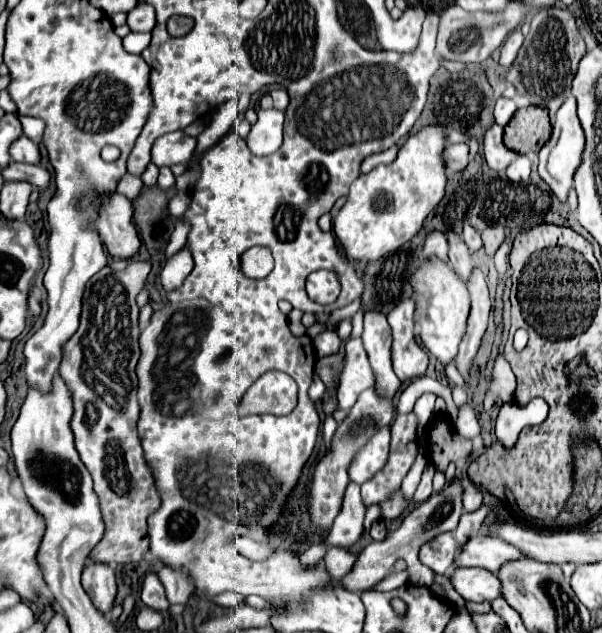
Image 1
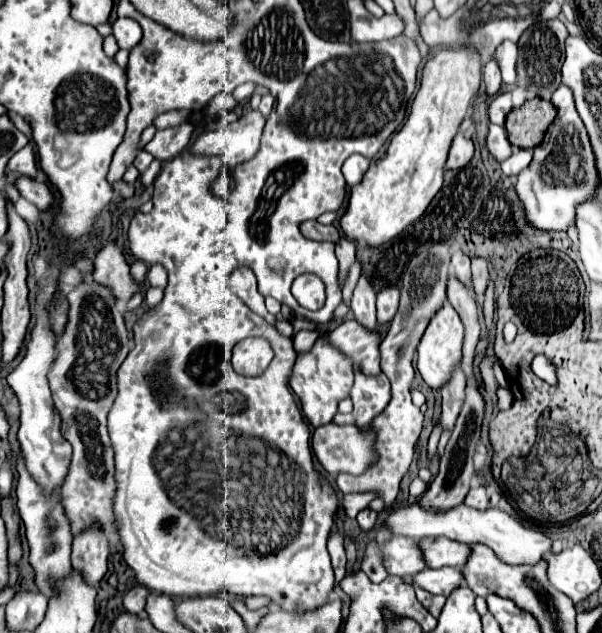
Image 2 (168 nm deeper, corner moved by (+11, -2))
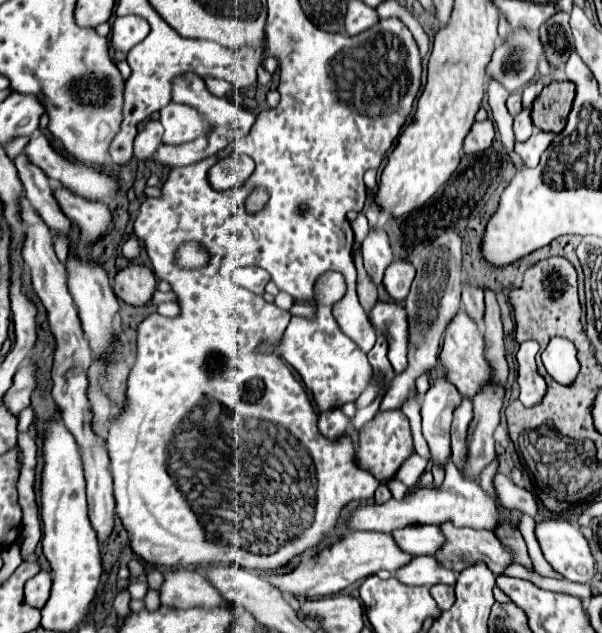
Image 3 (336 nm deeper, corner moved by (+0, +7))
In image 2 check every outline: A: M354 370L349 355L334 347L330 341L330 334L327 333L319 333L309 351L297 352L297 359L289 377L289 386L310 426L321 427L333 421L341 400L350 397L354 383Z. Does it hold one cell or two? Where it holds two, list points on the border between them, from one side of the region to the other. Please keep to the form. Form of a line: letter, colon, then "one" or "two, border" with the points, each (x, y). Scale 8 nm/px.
A: one

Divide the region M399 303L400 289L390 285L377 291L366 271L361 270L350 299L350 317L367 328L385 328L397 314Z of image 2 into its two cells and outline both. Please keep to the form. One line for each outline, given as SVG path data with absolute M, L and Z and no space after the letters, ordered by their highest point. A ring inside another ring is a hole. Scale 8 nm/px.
M361 270L361 276L350 299L350 317L367 328L379 328L376 318L376 292L366 271Z
M383 286L376 292L376 318L379 327L385 328L397 314L400 303L400 289L397 287Z

